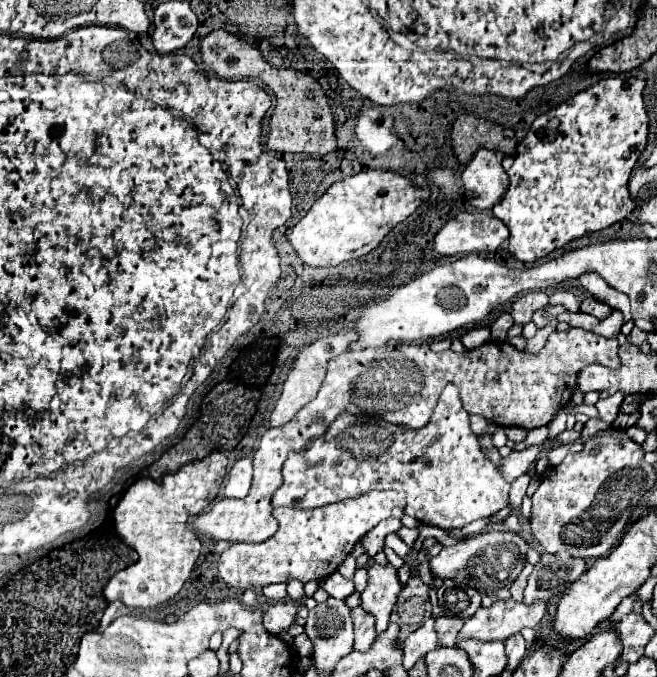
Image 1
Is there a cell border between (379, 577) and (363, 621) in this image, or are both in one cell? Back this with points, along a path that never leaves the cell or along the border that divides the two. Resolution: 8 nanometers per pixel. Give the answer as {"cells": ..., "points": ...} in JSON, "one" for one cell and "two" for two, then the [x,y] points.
{"cells":"two","points":[[361,605],[362,608],[364,608],[364,610],[371,612],[375,616],[375,627],[377,630],[377,635]]}

